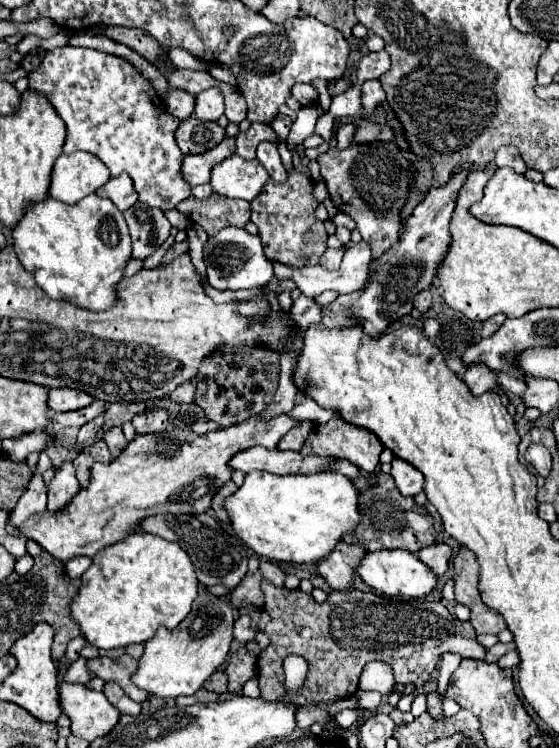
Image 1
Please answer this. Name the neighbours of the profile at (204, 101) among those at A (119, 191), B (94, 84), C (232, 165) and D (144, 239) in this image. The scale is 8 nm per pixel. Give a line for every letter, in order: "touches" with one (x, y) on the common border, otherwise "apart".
A: apart
B: apart
C: apart
D: apart

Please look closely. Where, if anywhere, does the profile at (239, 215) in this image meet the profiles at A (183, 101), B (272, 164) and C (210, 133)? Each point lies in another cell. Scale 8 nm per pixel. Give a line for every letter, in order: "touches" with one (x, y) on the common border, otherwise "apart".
A: apart
B: apart
C: apart

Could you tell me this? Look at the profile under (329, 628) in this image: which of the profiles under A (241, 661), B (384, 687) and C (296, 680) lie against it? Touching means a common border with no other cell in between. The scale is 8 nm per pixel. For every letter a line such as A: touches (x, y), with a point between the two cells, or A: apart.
A: touches (256, 666)
B: touches (380, 661)
C: touches (284, 673)

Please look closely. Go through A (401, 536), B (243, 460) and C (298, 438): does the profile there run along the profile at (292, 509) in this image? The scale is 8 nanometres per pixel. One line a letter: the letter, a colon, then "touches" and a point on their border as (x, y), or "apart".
A: touches (358, 513)
B: touches (285, 474)
C: apart

